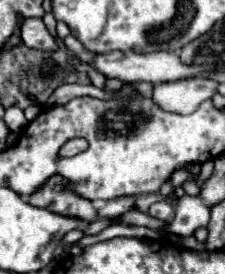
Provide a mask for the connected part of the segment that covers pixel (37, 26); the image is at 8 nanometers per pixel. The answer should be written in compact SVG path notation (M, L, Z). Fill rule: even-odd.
M24 18L20 24L20 36L22 36L22 42L30 48L46 50L46 52L58 50L56 42L50 36L50 32L46 30L42 18Z

